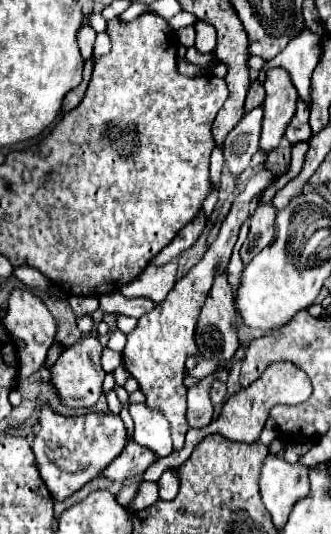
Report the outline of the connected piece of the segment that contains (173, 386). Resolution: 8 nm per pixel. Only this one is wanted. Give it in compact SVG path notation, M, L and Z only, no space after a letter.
M261 168L249 182L243 186L241 194L235 198L227 218L221 224L217 240L209 246L205 256L201 258L199 264L195 264L177 284L173 290L167 294L167 298L149 314L139 318L139 324L133 332L127 334L127 344L123 348L123 364L129 370L129 374L139 382L143 394L145 394L145 404L149 408L161 410L169 424L171 424L171 438L173 438L173 448L179 450L185 442L185 434L189 430L187 420L185 420L185 358L191 354L197 354L197 344L195 344L195 324L197 316L201 312L201 304L205 304L205 296L209 296L209 288L213 286L213 276L217 276L215 268L227 268L229 256L233 252L233 246L239 236L239 228L243 222L249 218L249 202L259 196L271 182L275 180L275 172L269 168Z

